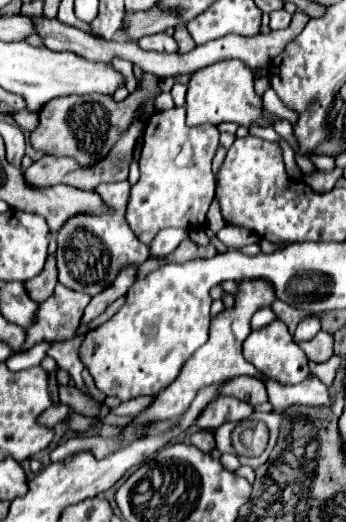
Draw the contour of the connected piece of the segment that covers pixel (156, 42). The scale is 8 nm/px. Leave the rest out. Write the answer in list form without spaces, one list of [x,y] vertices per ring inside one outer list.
[[[156,33],[156,35],[148,35],[142,37],[138,41],[138,45],[146,51],[164,51],[164,53],[174,53],[176,51],[176,41],[174,37],[166,35],[166,33]]]

